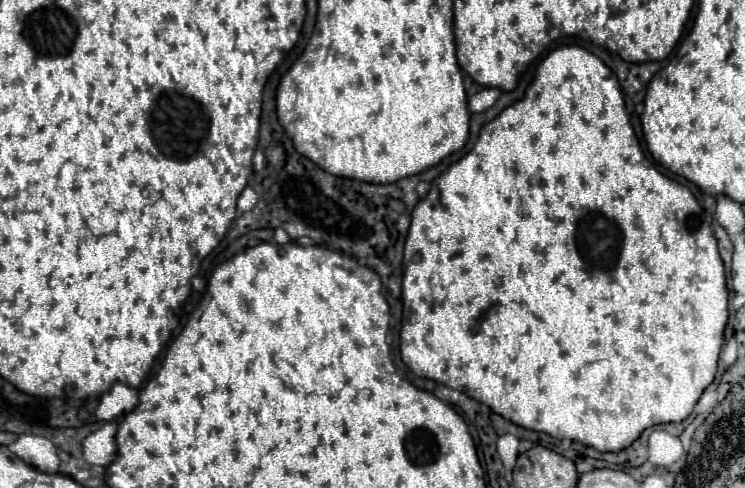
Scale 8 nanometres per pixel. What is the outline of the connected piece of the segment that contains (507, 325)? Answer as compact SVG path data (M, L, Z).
M576 44L554 48L536 66L524 98L490 120L480 130L476 146L460 158L460 164L440 174L428 194L416 204L404 244L402 304L400 354L414 374L460 390L522 428L568 438L600 452L620 452L648 426L682 422L690 416L704 388L714 380L728 320L724 264L704 210L686 186L646 166L644 152L624 108L618 78L598 56Z

